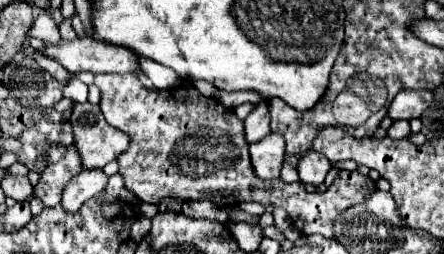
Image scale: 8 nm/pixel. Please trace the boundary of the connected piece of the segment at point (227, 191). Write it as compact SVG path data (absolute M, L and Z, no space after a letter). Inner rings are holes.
M126 73L126 75L96 75L94 85L102 93L100 109L106 121L116 129L126 131L132 139L128 151L124 151L118 157L118 165L120 165L120 175L124 179L124 187L132 191L140 201L156 203L158 197L166 197L166 195L174 195L184 201L208 199L208 201L216 201L218 207L224 207L224 203L230 205L232 201L258 201L264 205L286 209L292 225L296 225L302 233L306 235L316 233L322 237L330 237L330 227L334 219L346 207L352 207L354 203L364 203L376 191L376 183L360 171L340 171L324 193L306 191L306 185L302 181L284 183L282 179L272 179L272 181L260 179L250 163L248 143L244 137L244 121L240 121L238 115L232 109L226 109L218 99L200 95L192 83L182 83L176 89L164 89L164 91L146 89L136 75Z

